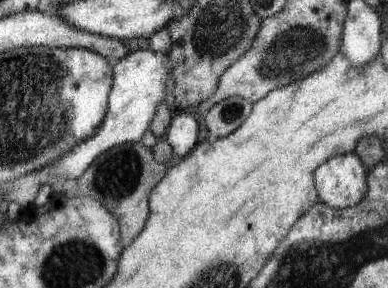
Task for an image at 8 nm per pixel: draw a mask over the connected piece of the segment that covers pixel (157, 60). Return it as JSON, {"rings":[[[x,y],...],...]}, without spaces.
{"rings":[[[151,48],[138,50],[129,52],[128,56],[112,67],[112,88],[107,98],[107,114],[98,132],[88,140],[80,142],[78,146],[74,146],[72,150],[64,152],[50,166],[37,170],[36,174],[40,176],[42,184],[46,183],[46,178],[52,175],[62,176],[62,178],[80,178],[84,170],[106,150],[122,144],[141,142],[142,136],[152,124],[156,106],[164,101],[166,96],[166,80],[170,76],[165,65],[166,55]]]}

